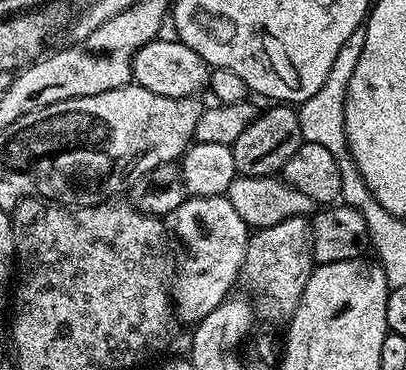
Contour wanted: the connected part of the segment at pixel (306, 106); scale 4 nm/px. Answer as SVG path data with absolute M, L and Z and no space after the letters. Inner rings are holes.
M359 28L346 39L346 43L343 43L322 87L319 87L317 93L311 95L310 99L306 99L298 105L298 123L302 127L305 141L318 143L318 147L326 147L326 151L330 151L330 155L334 155L334 159L338 163L338 171L342 175L340 201L354 207L354 211L358 211L363 217L371 218L372 212L377 212L378 206L370 187L366 187L366 179L362 179L362 171L358 171L358 167L350 155L346 143L346 127L344 126L346 91L350 83L350 75L354 75L354 67L358 64L358 55L362 55L363 46L364 30Z

